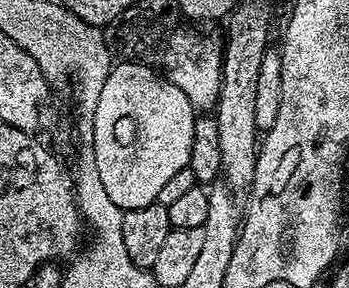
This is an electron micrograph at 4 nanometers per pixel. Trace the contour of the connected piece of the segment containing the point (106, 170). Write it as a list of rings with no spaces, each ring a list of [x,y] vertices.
[[[142,61],[115,62],[106,72],[104,89],[100,89],[98,100],[92,106],[96,169],[108,197],[112,197],[114,204],[123,211],[157,203],[164,181],[169,181],[172,173],[178,173],[180,167],[190,166],[192,153],[192,108],[188,97],[184,97],[180,89],[173,87],[157,70],[154,72],[144,64]]]

